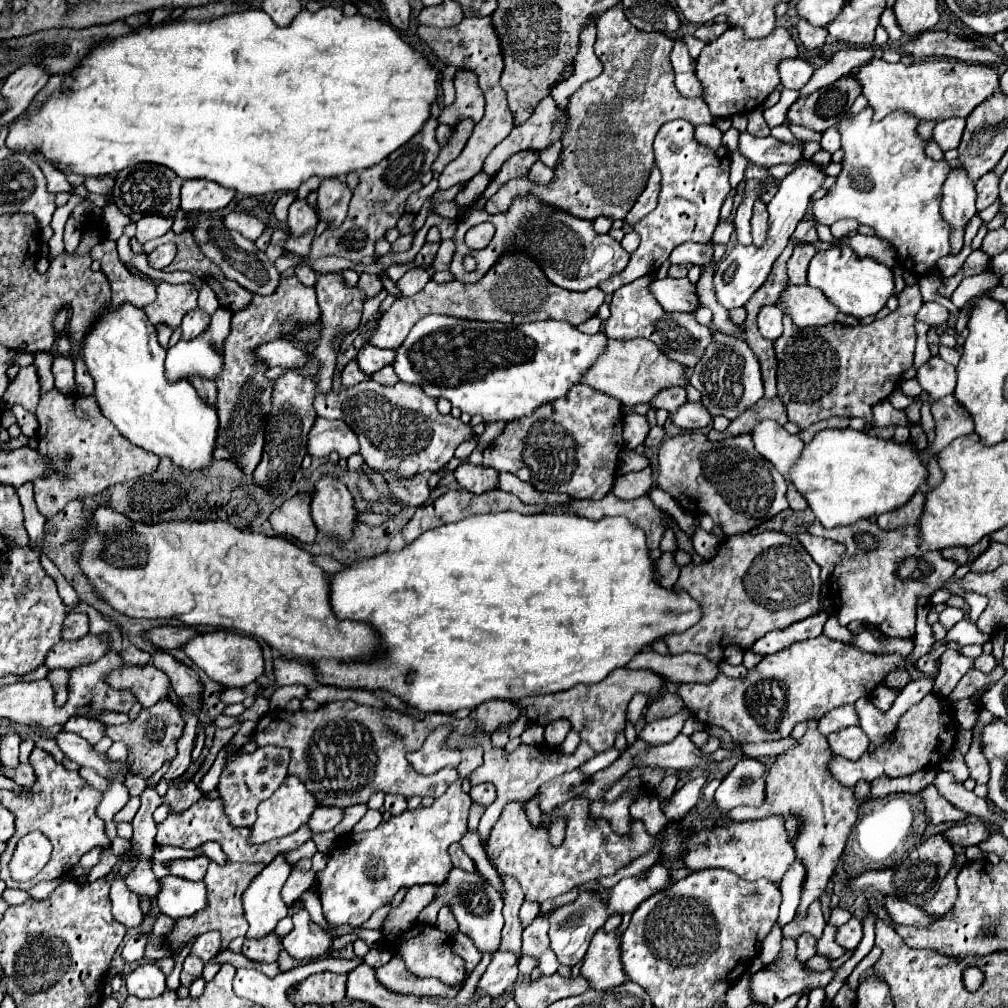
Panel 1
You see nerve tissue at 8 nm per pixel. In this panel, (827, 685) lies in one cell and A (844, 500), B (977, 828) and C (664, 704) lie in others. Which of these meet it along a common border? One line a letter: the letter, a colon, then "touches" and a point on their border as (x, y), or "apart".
A: apart
B: apart
C: touches (681, 699)

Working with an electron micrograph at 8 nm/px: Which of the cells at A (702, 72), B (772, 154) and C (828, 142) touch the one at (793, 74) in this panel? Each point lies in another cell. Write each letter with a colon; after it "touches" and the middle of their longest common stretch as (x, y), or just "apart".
A: touches (779, 62)
B: apart
C: apart

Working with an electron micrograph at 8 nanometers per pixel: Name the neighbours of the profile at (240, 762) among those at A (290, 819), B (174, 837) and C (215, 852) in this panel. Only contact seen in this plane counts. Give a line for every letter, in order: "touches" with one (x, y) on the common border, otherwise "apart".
A: touches (266, 799)
B: touches (227, 817)
C: apart

